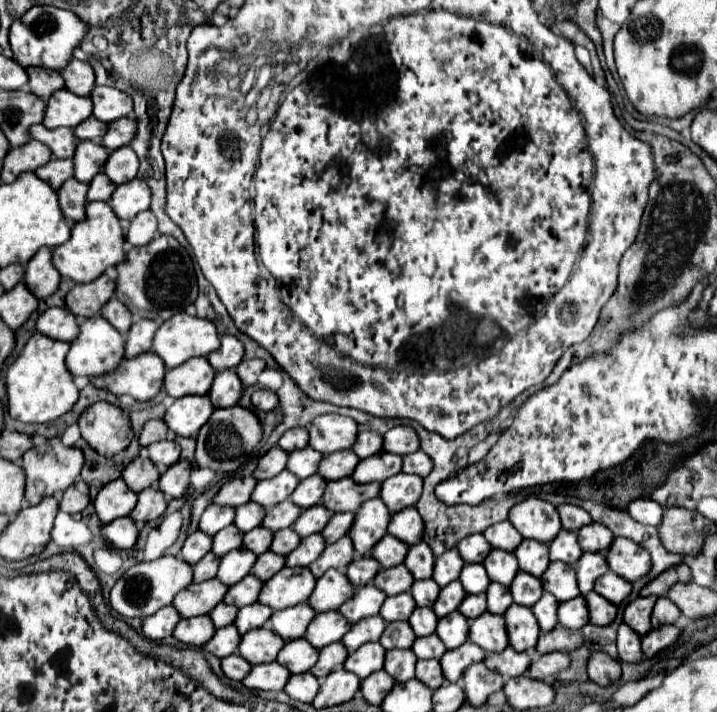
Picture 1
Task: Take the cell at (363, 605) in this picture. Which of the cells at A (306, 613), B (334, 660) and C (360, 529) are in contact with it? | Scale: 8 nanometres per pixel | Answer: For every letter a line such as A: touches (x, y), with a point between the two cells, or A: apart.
A: apart
B: apart
C: apart

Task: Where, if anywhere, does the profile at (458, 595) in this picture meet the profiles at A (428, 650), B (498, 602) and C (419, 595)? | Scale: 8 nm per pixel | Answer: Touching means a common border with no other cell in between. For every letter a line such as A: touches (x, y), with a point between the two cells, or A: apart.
A: apart
B: apart
C: touches (437, 598)

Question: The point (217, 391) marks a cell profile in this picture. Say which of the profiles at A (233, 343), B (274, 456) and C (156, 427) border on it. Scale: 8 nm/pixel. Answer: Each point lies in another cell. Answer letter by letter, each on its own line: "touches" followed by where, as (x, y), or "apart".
A: touches (226, 369)
B: apart
C: apart

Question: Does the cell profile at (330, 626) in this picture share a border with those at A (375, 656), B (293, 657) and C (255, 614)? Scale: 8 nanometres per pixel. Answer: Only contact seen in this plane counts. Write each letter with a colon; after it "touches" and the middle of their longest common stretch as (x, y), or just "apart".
A: apart
B: touches (310, 643)
C: apart

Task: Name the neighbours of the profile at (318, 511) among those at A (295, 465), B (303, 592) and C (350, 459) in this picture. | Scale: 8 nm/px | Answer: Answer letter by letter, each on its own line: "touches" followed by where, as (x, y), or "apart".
A: apart
B: apart
C: apart

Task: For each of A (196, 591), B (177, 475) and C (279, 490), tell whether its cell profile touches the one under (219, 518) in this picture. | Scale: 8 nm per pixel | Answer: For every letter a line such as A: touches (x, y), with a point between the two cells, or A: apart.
A: apart
B: apart
C: apart

